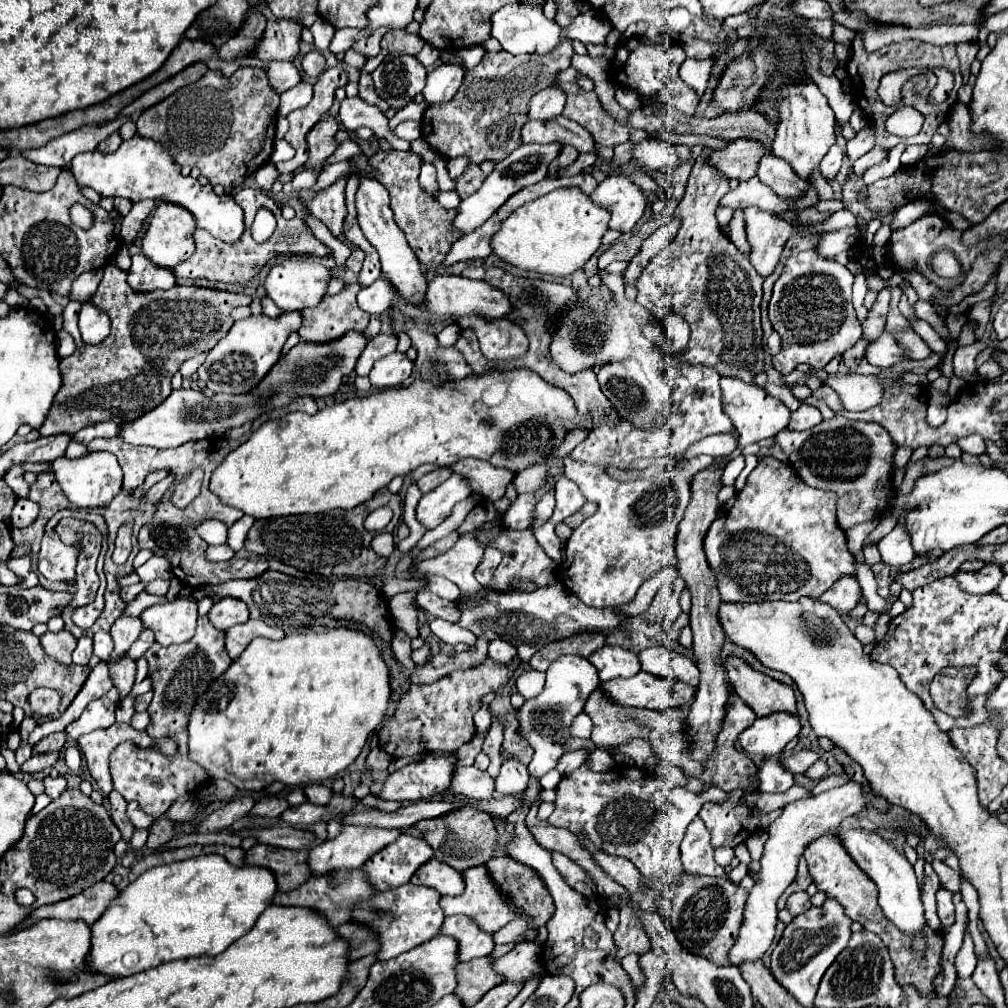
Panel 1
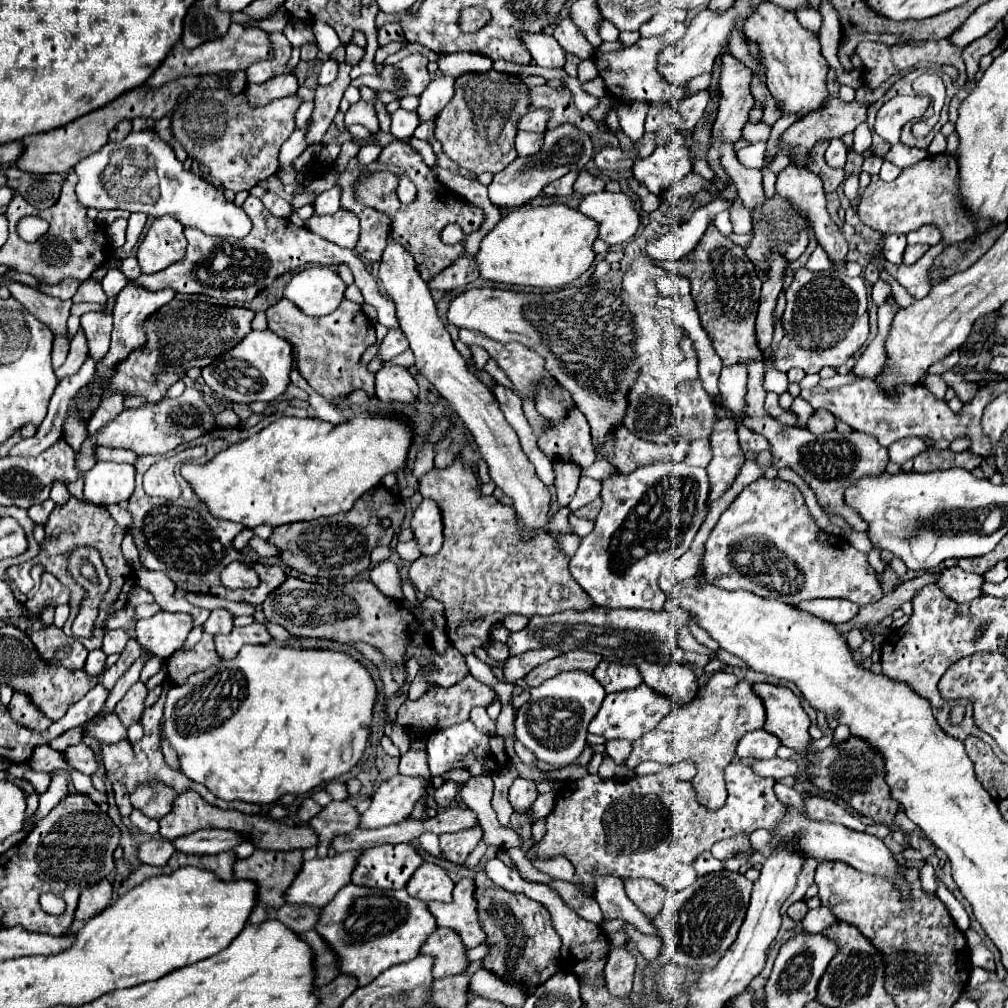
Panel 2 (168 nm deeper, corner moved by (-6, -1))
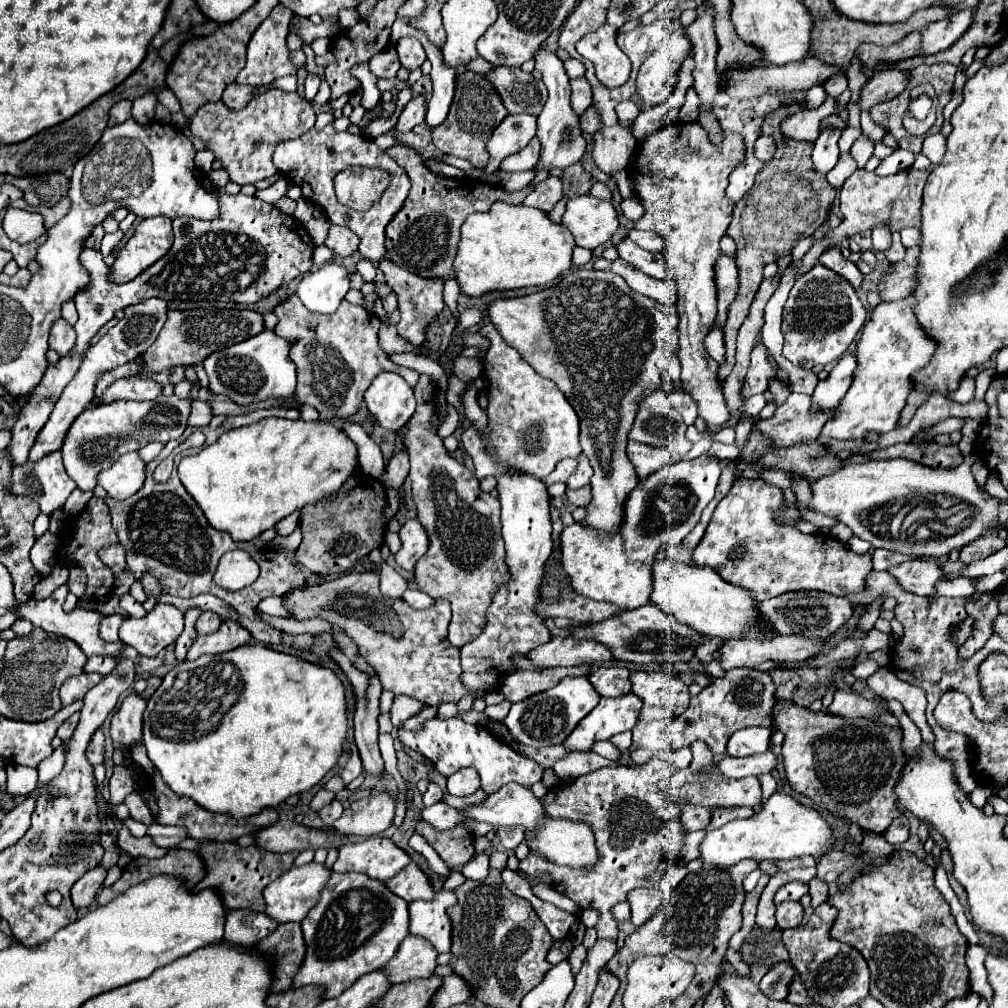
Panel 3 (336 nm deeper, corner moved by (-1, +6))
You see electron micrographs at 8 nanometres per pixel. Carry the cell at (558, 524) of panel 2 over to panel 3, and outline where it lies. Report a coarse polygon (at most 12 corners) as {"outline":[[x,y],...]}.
{"outline":[[717,457],[639,479],[619,531],[563,529],[573,589],[627,610],[651,563],[699,523]]}

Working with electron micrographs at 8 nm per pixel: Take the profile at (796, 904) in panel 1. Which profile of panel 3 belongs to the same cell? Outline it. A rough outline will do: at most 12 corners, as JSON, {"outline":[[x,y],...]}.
{"outline":[[799,901],[777,905],[779,929],[799,927],[803,907]]}

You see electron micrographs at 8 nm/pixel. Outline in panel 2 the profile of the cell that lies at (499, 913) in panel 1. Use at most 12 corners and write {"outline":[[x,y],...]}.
{"outline":[[462,878],[452,904],[428,902],[436,926],[464,948],[484,942],[476,924],[472,880]]}

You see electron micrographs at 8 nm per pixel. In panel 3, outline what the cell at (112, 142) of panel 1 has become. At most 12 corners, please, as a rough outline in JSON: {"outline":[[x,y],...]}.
{"outline":[[119,101],[109,111],[109,127],[131,117],[131,101]]}

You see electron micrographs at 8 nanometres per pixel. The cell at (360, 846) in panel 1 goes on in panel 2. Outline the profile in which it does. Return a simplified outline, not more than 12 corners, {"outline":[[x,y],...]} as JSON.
{"outline":[[358,854],[304,862],[286,904],[326,906],[350,882]]}

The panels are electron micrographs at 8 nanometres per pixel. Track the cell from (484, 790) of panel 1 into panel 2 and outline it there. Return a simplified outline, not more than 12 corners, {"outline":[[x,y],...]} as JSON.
{"outline":[[444,782],[436,788],[434,800],[450,806],[458,794],[456,782]]}

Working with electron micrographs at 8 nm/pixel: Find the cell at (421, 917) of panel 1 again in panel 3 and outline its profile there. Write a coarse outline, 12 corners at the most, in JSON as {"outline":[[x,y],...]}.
{"outline":[[331,873],[301,921],[293,987],[325,999],[391,961],[409,903],[363,873]]}

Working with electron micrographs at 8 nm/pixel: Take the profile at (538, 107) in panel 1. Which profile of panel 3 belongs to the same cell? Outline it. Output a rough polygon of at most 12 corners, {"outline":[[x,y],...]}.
{"outline":[[507,115],[493,131],[487,174],[535,135],[533,115]]}

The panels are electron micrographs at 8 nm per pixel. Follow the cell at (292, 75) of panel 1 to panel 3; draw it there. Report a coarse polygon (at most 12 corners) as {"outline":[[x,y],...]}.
{"outline":[[231,83],[221,101],[231,109],[243,109],[255,87]]}

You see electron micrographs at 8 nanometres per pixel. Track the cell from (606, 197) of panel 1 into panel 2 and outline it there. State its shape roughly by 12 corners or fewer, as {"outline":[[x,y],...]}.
{"outline":[[602,190],[578,210],[598,224],[610,246],[628,242],[640,226],[622,192]]}

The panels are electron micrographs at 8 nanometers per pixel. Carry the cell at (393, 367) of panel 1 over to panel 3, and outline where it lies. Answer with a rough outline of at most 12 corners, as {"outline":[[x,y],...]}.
{"outline":[[385,371],[365,405],[383,429],[401,429],[415,413],[413,387]]}

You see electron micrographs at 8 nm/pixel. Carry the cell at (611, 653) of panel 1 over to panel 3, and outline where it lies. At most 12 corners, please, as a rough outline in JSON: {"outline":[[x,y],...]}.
{"outline":[[599,667],[589,681],[603,697],[631,691],[629,669]]}

